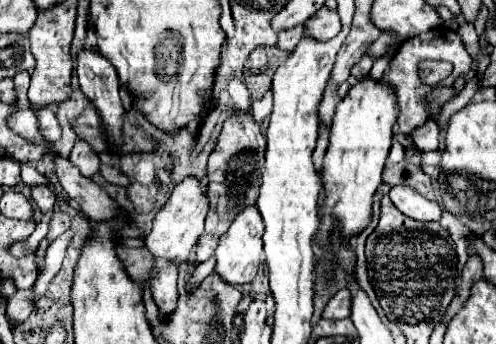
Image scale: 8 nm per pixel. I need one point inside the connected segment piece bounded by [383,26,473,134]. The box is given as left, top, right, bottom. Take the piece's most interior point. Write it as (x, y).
(440, 44)

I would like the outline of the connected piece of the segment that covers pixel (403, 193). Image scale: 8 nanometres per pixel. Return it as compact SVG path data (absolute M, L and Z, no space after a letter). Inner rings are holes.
M395 186L389 192L389 198L397 206L397 210L419 222L437 222L443 214L443 208L437 202L425 200L419 192L407 186Z

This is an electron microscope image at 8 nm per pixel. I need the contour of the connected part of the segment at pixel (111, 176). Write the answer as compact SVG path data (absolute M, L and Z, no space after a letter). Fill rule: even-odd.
M101 164L99 172L104 179L110 183L121 184L121 186L129 186L129 180L127 180L123 174L119 174L119 171L115 168Z

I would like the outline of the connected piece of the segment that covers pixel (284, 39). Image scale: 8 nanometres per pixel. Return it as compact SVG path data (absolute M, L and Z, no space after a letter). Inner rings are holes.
M297 24L295 28L291 30L285 30L279 34L279 40L277 40L277 46L281 50L287 50L287 52L293 52L295 46L299 44L299 40L303 38L303 24Z

